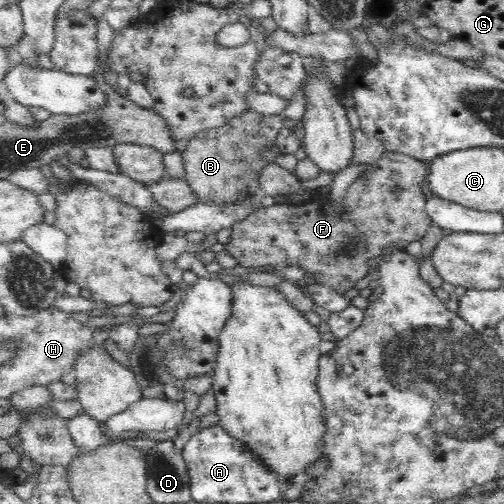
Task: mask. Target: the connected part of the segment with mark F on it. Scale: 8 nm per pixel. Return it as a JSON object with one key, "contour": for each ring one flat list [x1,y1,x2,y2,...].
{"contour":[[386,151,348,186,345,197,339,203,320,196,319,201,312,199,297,205,261,206,242,222,232,226,226,250,238,261,240,267,298,266,307,274,319,275,314,284,320,282,342,295,370,272,370,260,390,254,394,248,405,249,410,243,421,241,428,232,432,220,426,212,426,197,420,187,426,178,427,167,428,163,401,152]]}

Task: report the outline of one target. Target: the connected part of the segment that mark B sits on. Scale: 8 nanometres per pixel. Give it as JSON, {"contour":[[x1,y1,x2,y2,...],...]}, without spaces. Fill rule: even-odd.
{"contour":[[246,111,241,115,233,116,229,124,216,128,207,128,197,132,183,150,185,179,198,200,205,203,237,203,244,197,259,199,262,190,259,185,259,176,266,164,274,162,281,152,277,147,277,136,283,128,284,117,280,115,264,115,259,112]]}

